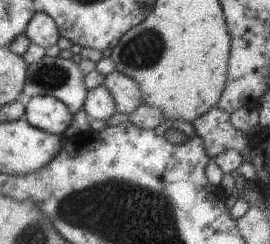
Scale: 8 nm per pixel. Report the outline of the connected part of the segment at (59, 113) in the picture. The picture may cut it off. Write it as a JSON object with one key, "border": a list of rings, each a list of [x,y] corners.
{"border":[[[36,95],[26,99],[23,118],[34,128],[63,135],[73,114],[69,108],[52,95]]]}

